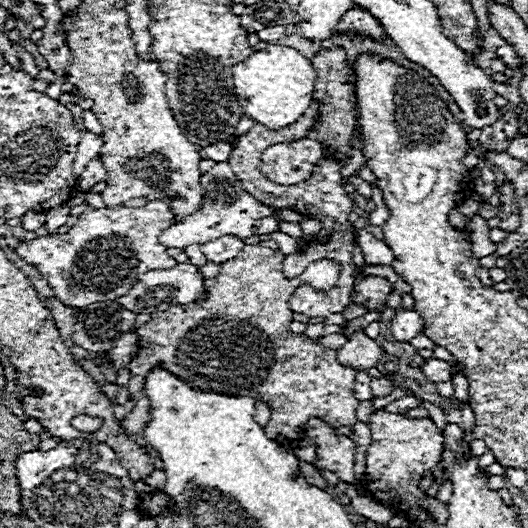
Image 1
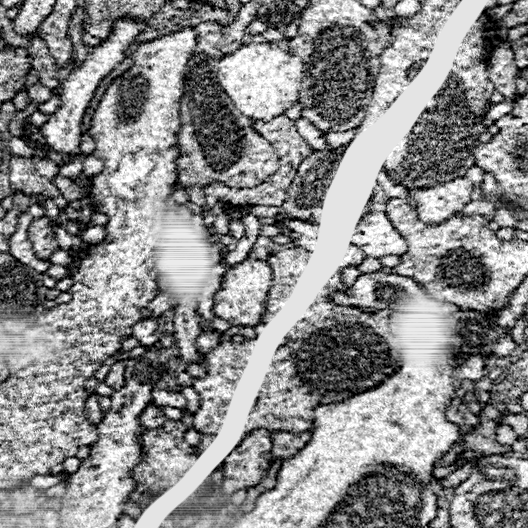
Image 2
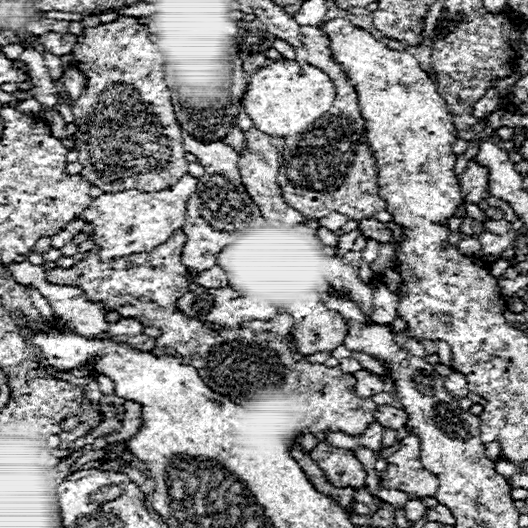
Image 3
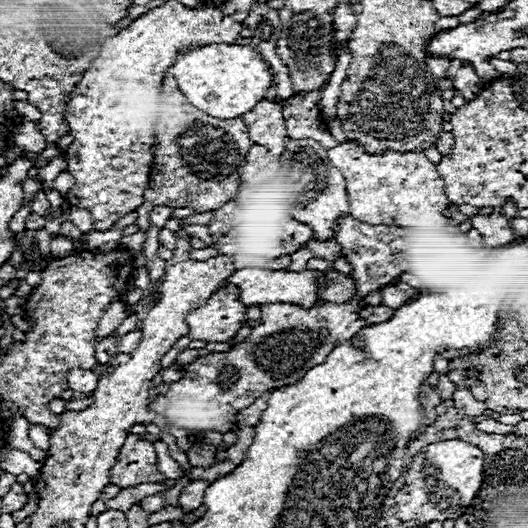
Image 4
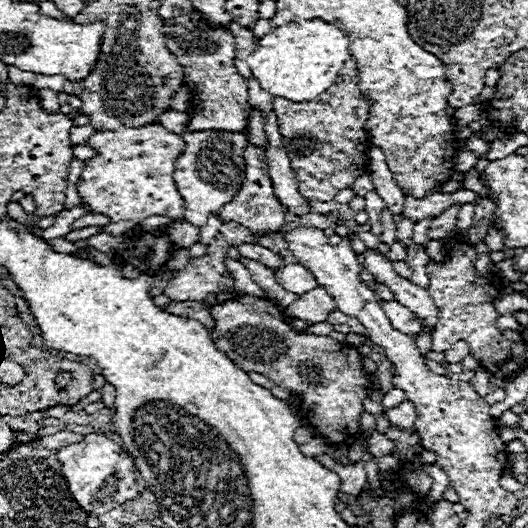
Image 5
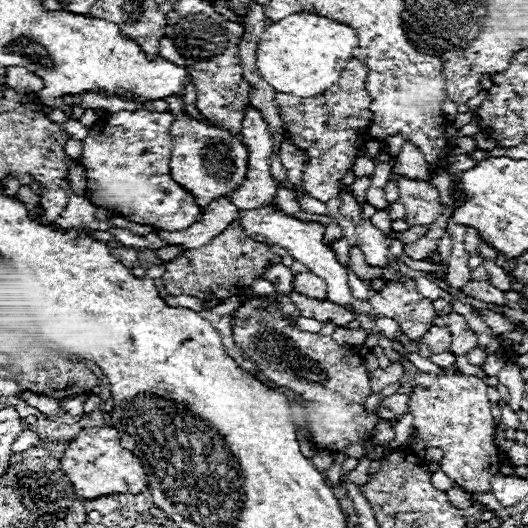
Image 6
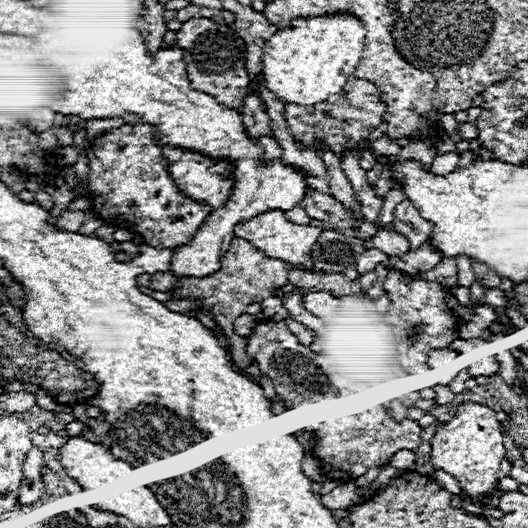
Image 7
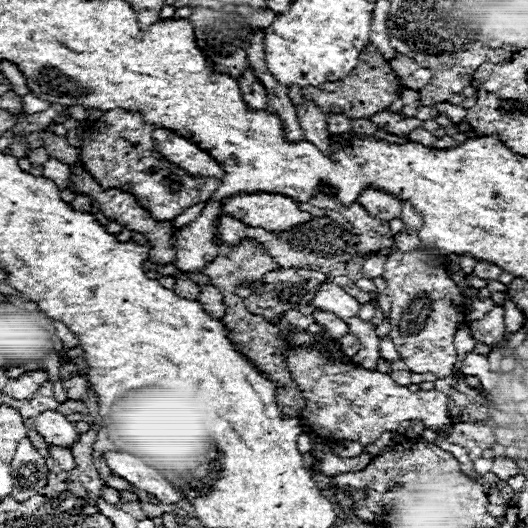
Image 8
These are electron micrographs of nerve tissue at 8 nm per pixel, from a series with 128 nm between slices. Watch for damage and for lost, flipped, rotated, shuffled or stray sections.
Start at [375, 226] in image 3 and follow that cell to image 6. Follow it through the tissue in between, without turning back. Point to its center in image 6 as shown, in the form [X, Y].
[365, 167]

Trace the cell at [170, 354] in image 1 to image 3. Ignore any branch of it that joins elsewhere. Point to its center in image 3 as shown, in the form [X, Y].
[252, 365]

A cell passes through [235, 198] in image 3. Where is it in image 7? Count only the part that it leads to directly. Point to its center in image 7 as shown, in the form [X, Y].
[205, 179]

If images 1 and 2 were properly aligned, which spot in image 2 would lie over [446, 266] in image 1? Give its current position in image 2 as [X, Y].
[108, 278]

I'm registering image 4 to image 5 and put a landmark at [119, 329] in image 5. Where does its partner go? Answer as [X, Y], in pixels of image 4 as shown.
[411, 331]

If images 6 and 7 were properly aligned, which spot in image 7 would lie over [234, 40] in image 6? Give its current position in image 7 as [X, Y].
[236, 53]

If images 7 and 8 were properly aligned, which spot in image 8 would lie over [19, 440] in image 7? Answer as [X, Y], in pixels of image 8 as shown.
[15, 423]

